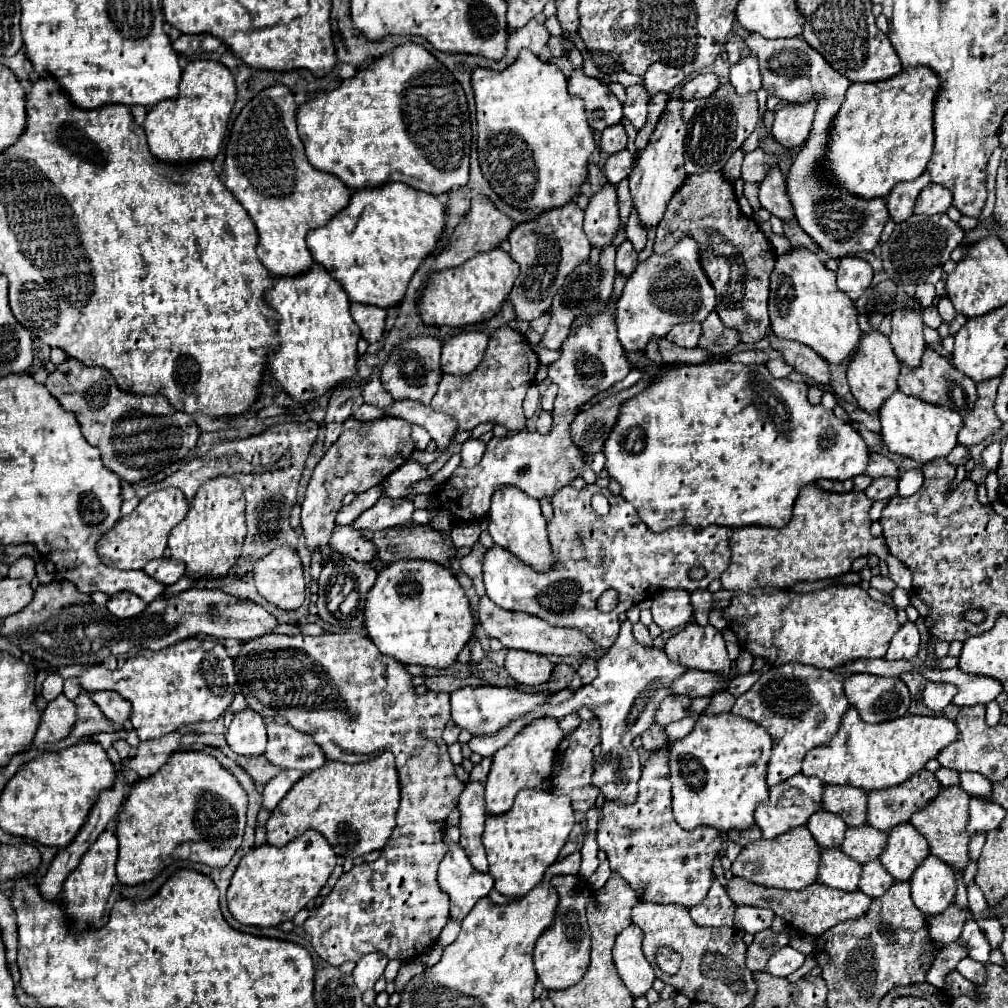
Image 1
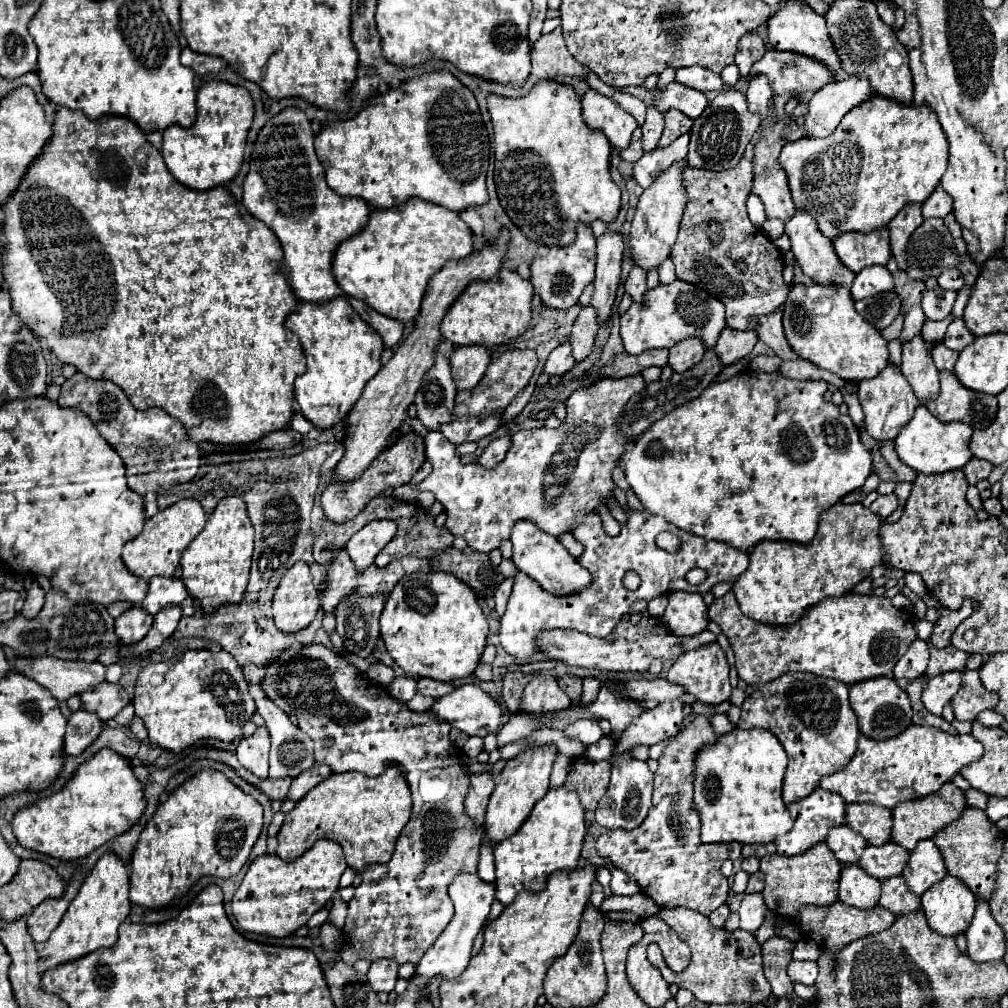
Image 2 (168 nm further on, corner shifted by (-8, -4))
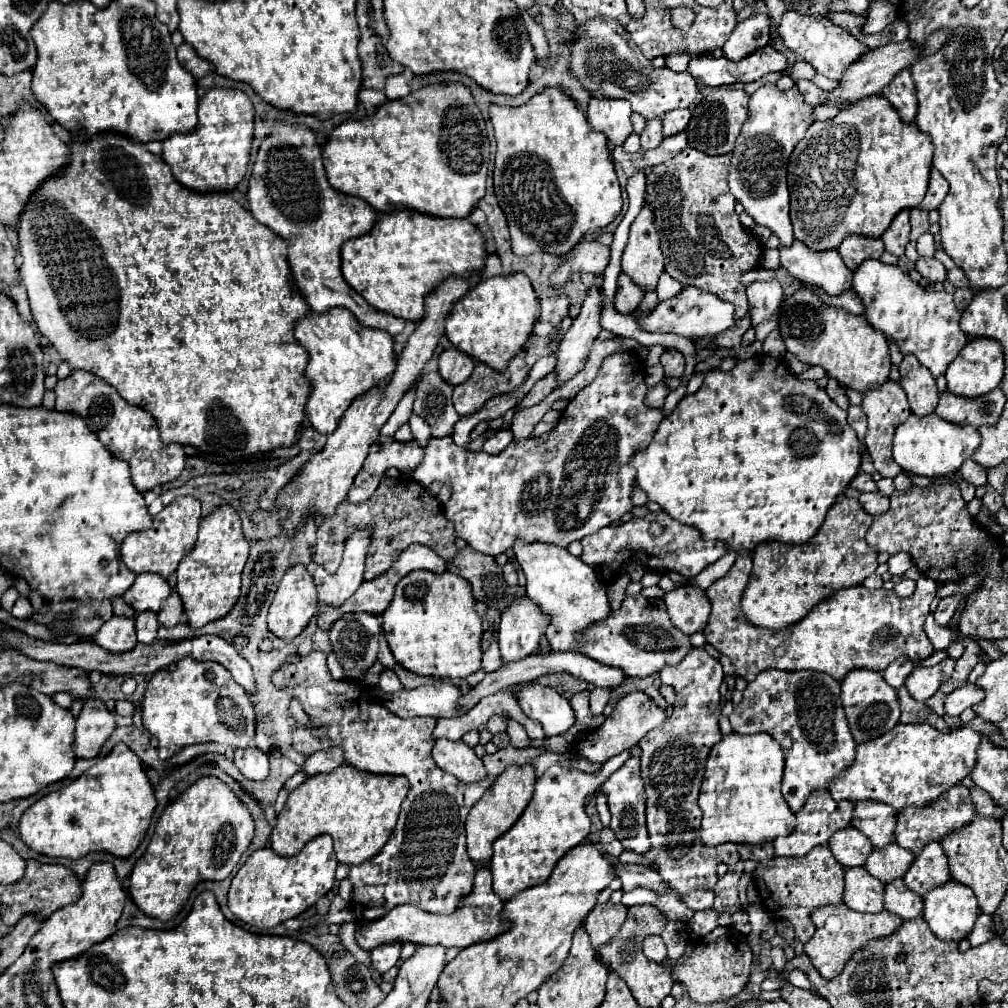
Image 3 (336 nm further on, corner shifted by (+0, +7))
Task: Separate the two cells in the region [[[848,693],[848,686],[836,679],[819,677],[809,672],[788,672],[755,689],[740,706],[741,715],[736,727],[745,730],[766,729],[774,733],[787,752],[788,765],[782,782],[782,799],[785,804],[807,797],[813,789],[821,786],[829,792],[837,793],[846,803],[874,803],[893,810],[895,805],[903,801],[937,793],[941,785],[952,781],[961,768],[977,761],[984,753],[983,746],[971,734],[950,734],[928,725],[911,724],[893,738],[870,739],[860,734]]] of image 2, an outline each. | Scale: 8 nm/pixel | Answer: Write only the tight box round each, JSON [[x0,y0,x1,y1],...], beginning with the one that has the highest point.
[[739,672,860,804],[819,724,983,810]]

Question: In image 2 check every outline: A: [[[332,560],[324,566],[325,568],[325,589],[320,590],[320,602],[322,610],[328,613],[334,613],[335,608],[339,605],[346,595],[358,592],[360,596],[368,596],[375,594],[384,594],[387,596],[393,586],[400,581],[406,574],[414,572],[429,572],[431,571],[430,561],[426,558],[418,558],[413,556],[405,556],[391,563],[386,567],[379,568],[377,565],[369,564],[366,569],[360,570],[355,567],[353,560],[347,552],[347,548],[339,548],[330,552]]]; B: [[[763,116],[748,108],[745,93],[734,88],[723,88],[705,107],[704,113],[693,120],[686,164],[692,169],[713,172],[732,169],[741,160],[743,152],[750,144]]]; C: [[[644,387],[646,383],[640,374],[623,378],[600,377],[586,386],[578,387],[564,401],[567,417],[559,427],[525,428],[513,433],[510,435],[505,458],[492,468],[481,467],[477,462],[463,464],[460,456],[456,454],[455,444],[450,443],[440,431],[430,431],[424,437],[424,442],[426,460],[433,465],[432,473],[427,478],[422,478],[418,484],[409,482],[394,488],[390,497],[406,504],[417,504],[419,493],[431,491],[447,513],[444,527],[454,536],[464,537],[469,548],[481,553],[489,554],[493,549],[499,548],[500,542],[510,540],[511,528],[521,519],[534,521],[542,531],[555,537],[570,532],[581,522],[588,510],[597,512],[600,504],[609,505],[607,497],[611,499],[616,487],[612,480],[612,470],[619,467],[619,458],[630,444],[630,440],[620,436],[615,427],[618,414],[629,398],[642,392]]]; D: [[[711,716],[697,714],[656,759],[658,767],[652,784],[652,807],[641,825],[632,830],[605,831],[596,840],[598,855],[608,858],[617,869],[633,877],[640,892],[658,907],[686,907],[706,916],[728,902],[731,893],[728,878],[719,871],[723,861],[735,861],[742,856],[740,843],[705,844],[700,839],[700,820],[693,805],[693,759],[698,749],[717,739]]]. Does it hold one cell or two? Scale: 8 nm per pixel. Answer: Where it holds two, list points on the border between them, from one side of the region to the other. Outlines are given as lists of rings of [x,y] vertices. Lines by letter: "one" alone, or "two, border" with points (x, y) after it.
A: one
B: one
C: one
D: one

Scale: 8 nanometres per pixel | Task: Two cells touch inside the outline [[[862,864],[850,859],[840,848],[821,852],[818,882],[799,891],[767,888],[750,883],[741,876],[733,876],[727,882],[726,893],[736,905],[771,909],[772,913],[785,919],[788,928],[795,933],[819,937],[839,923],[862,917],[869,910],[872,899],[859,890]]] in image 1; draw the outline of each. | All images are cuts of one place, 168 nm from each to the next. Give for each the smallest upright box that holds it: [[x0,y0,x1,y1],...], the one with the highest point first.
[[818,848,862,891],[726,876,872,937]]

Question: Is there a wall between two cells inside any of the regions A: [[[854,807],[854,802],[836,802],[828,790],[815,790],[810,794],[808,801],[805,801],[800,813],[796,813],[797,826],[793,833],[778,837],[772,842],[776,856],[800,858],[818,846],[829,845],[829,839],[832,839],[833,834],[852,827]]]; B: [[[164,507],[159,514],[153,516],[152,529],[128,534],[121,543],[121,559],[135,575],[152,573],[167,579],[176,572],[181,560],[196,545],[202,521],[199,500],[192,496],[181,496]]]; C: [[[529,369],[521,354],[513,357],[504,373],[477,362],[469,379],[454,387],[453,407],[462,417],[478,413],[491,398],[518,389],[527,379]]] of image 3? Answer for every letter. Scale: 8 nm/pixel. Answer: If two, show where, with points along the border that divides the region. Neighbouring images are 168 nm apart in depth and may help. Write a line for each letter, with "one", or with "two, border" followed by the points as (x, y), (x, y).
A: one
B: one
C: one

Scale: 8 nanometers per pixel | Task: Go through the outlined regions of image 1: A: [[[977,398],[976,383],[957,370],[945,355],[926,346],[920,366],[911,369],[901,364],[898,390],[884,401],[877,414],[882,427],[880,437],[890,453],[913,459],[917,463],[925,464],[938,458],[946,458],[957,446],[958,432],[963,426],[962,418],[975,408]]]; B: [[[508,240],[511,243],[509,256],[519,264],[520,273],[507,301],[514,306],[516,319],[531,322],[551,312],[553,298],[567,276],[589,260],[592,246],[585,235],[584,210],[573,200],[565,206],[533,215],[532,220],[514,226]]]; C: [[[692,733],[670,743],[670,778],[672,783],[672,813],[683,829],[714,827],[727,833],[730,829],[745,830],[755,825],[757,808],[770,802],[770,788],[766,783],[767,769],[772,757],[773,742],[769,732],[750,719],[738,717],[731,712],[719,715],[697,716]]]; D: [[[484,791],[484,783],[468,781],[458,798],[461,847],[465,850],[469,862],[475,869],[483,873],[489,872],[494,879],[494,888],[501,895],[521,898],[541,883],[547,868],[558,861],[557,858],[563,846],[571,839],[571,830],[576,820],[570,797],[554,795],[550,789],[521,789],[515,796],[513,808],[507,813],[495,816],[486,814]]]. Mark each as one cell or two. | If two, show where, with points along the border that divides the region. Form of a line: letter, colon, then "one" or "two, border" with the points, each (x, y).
A: two, border (897, 390), (920, 398), (930, 404), (952, 408), (962, 417)
B: one
C: one
D: two, border (486, 814), (481, 841), (488, 871)

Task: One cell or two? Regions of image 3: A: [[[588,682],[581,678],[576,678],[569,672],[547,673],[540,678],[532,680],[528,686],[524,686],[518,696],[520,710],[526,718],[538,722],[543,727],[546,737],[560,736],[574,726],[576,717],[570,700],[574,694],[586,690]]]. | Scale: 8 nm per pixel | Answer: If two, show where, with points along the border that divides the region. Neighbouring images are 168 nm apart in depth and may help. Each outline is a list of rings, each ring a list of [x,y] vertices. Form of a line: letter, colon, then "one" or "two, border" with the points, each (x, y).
A: two, border (531, 682), (553, 687), (569, 700)

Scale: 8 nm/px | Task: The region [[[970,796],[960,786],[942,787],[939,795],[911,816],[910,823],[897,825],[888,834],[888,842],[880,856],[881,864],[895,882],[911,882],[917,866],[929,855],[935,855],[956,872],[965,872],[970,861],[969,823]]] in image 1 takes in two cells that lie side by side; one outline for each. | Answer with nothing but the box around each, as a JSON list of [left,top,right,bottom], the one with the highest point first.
[[910,786,970,872],[880,823,929,882]]

